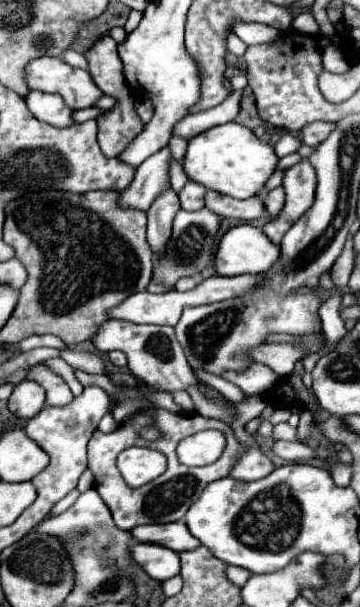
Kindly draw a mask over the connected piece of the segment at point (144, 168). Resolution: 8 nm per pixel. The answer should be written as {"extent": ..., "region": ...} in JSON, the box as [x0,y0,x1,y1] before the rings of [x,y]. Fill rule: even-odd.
{"extent":[121,147,173,211],"region":[[[165,147],[153,157],[149,157],[147,161],[143,161],[137,167],[137,173],[131,185],[125,191],[121,191],[121,207],[133,207],[133,209],[147,211],[151,203],[171,187],[169,183],[171,159],[173,155],[169,147]]]}

